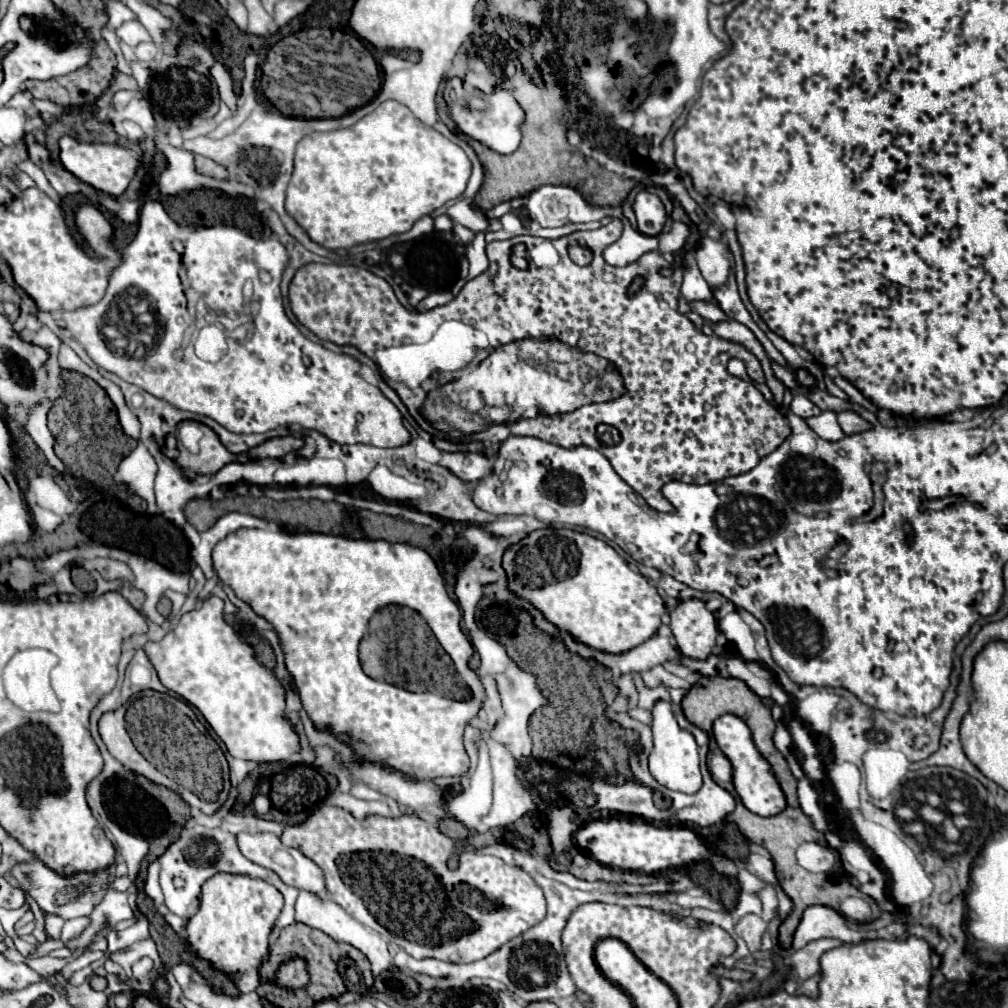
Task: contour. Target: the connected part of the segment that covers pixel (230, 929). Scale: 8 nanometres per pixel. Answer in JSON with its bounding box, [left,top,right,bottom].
[186,874,282,992]

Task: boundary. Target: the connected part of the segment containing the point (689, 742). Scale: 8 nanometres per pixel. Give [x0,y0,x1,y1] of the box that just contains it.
[650,700,702,792]

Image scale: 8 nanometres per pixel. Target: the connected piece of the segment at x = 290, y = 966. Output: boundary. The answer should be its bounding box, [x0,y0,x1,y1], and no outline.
[272,958,310,990]

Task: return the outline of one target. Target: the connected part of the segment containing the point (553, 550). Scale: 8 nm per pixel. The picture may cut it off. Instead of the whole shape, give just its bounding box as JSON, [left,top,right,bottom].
[502,528,666,654]

